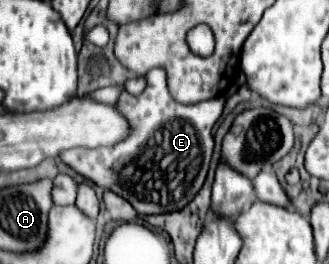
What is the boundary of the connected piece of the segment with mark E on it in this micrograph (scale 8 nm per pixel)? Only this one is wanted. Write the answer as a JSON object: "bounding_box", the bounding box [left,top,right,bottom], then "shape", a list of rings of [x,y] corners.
{"bounding_box":[60,68,226,216],"shape":[[[164,68],[146,74],[148,88],[140,96],[124,92],[116,106],[132,124],[132,136],[112,148],[72,148],[60,158],[94,184],[128,200],[142,216],[168,214],[186,208],[200,192],[214,148],[212,126],[222,116],[226,98],[180,104],[168,92]]]}

